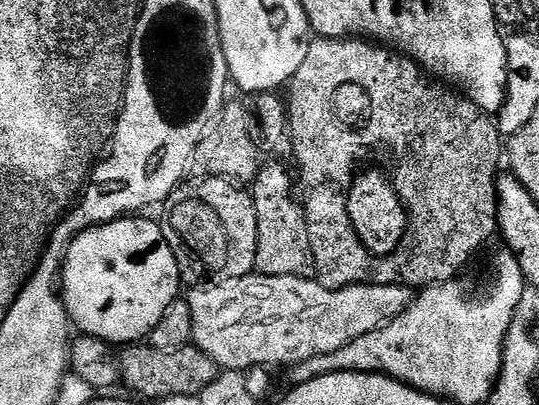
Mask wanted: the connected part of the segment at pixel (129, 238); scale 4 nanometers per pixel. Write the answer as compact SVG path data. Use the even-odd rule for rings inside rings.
M130 214L122 216L119 220L108 220L105 224L94 224L92 228L87 228L80 232L75 239L69 244L69 248L65 251L65 262L61 265L61 279L59 281L59 291L62 300L65 301L65 309L69 315L72 327L78 333L94 336L100 340L106 340L110 346L128 346L144 341L151 334L151 330L155 330L155 326L159 326L159 318L163 318L163 314L167 314L167 306L171 306L171 302L178 299L183 283L183 277L179 266L175 262L175 254L171 250L171 246L167 246L167 238L163 238L163 230L160 223L156 219L144 220L144 215Z

